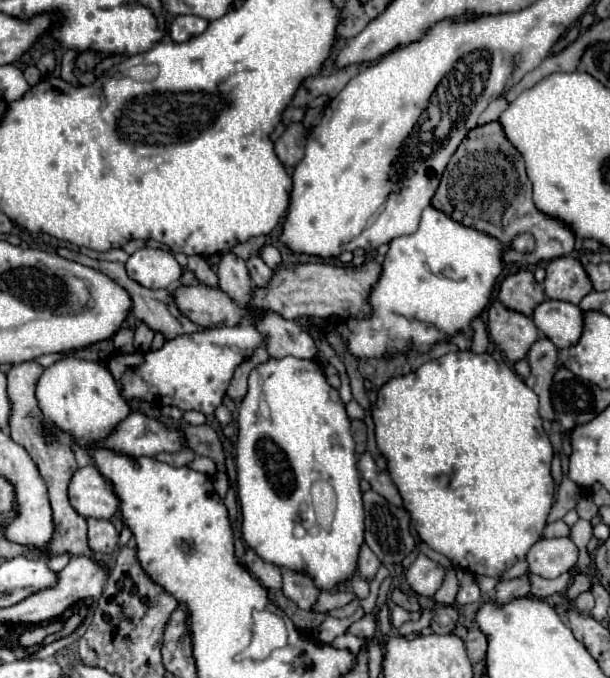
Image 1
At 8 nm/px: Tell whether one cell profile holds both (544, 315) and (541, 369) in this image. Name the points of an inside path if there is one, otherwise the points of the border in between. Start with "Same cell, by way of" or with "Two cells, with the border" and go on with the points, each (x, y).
Two cells, with the border (542, 335), (549, 337), (550, 341), (554, 342), (554, 345), (556, 345), (557, 349)

